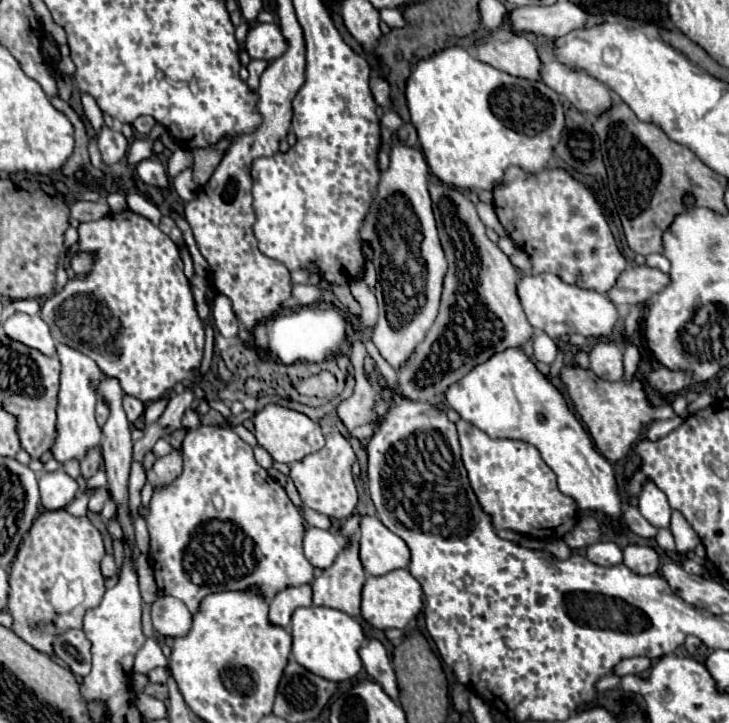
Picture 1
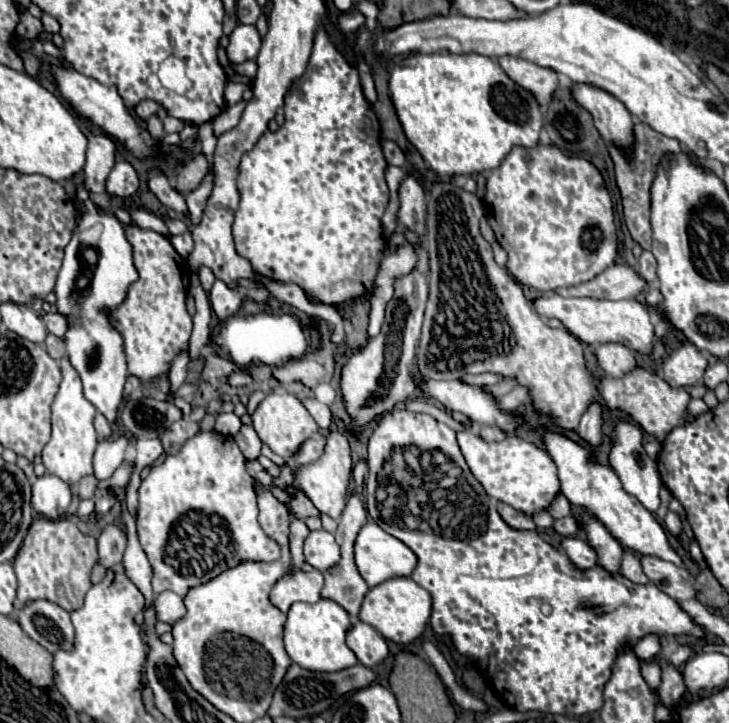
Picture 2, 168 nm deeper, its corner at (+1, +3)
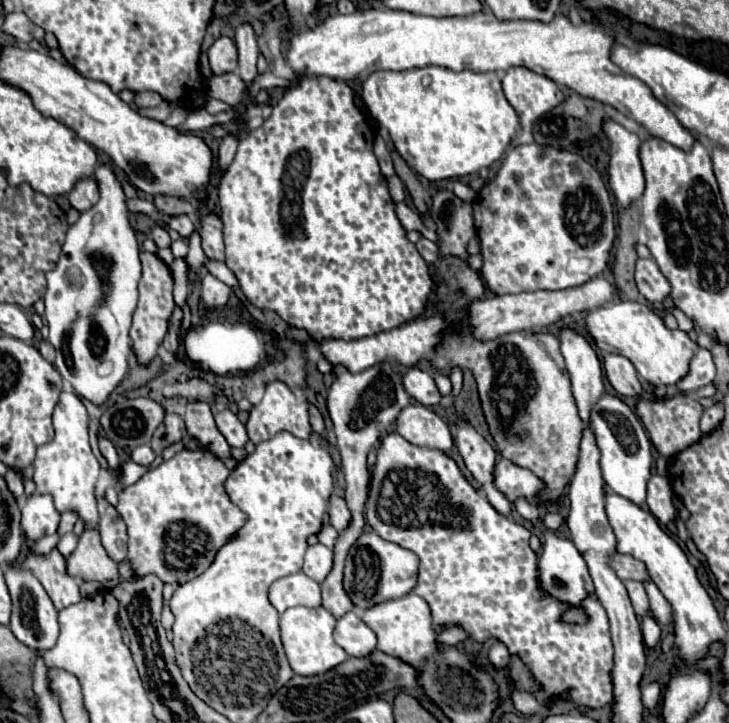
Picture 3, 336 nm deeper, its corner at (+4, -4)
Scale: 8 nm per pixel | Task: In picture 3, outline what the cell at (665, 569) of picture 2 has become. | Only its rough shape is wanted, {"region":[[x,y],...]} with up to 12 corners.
{"region":[[613,555],[615,573],[627,581],[651,581],[641,561]]}

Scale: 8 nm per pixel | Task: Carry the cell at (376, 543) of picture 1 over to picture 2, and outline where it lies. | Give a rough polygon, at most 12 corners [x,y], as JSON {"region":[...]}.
{"region":[[368,522],[356,566],[370,588],[410,576],[416,554]]}

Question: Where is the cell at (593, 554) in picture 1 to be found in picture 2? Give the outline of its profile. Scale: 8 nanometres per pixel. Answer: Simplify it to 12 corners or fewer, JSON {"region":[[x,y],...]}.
{"region":[[568,536],[560,548],[580,570],[596,566],[586,540]]}

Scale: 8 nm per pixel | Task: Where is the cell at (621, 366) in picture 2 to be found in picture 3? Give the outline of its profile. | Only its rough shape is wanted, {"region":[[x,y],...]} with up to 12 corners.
{"region":[[607,353],[603,367],[619,395],[641,395],[637,371],[627,357]]}

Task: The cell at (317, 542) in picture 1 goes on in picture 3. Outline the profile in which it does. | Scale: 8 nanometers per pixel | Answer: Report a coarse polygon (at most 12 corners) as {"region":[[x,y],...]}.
{"region":[[307,547],[303,573],[317,583],[333,567],[333,549]]}

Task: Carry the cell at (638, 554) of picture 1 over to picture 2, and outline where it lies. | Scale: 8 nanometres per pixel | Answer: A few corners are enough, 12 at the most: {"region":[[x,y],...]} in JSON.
{"region":[[622,556],[622,576],[634,584],[648,584],[638,556]]}

